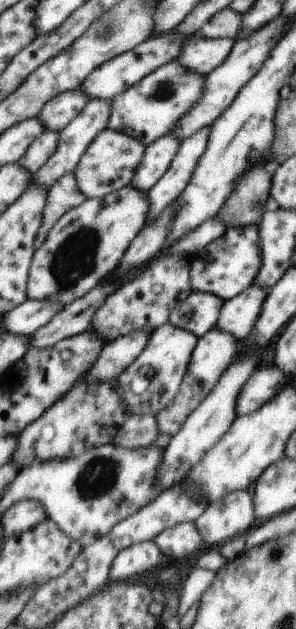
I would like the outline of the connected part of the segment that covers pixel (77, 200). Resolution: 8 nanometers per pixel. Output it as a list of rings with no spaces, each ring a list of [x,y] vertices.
[[[75,173],[66,174],[64,178],[56,182],[49,189],[46,208],[44,209],[45,221],[40,228],[40,234],[36,237],[35,248],[39,249],[48,233],[56,226],[56,223],[73,208],[78,208],[86,202],[87,196],[78,186],[77,175]]]

